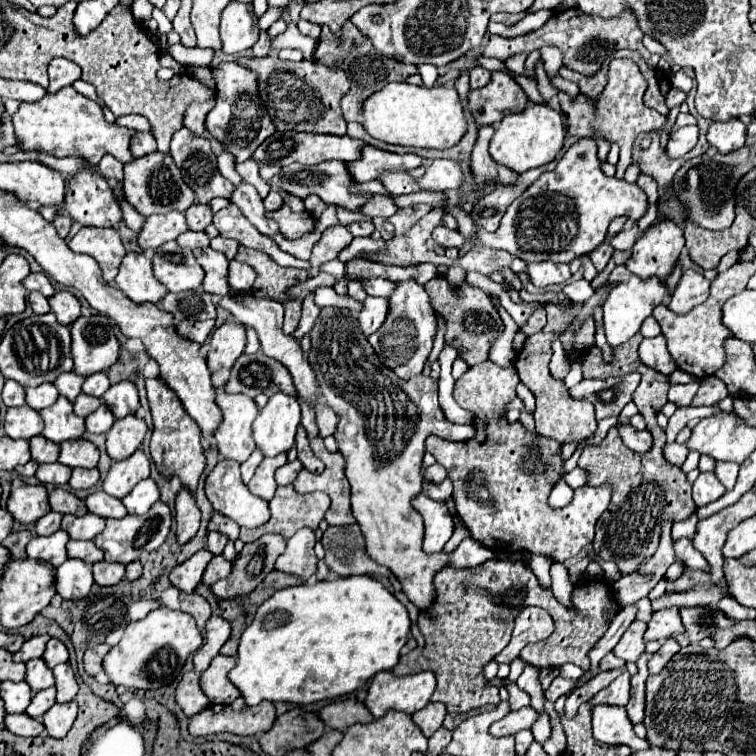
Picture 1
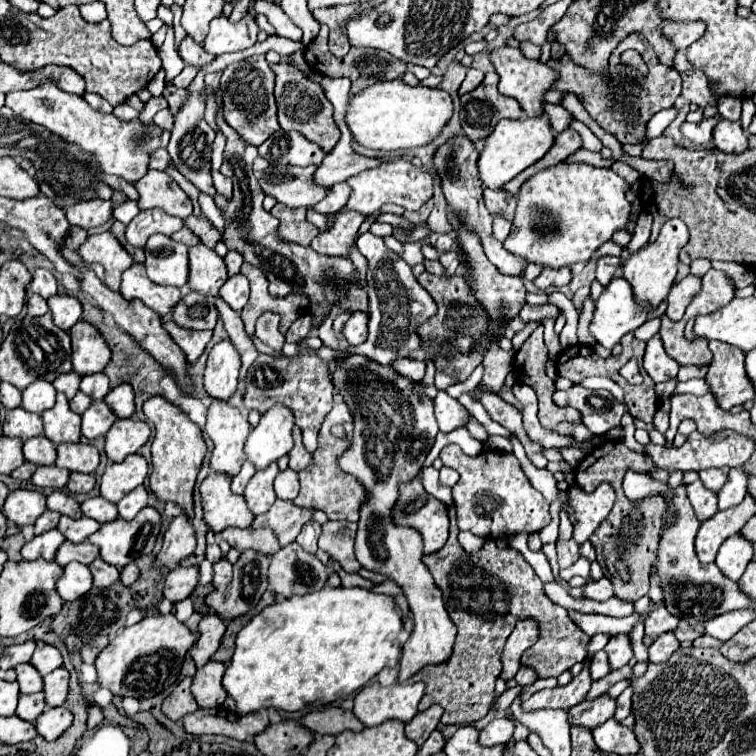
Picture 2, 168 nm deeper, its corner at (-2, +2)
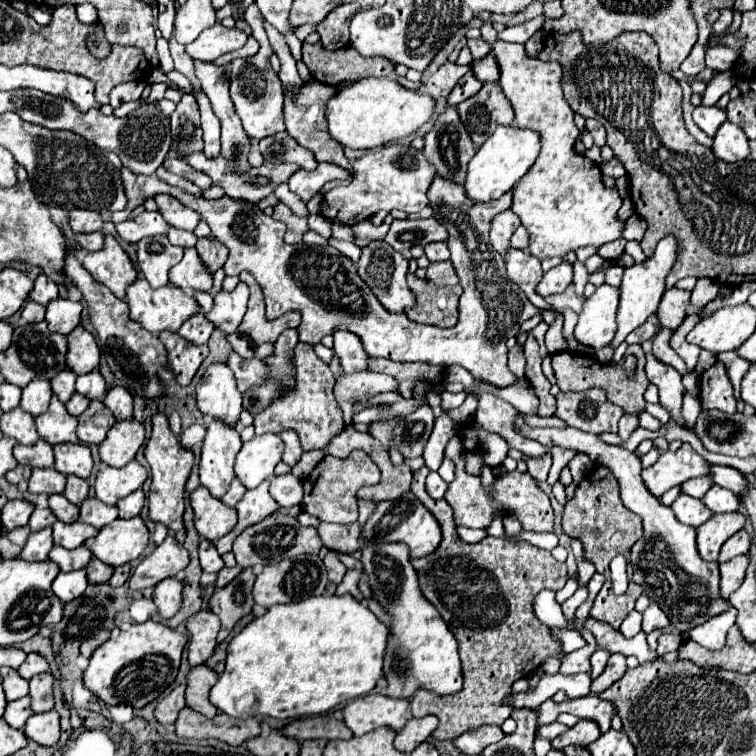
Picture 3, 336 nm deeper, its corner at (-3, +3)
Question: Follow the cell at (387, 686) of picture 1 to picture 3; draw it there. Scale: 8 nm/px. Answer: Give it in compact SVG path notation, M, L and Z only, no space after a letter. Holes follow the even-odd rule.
M369 693L345 705L343 721L355 733L355 737L383 725L401 731L409 719L409 703L409 699L389 699L381 693Z

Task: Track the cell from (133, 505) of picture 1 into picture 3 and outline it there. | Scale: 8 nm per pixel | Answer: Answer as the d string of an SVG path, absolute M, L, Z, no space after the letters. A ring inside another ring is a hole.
M141 489L133 491L131 495L127 495L121 503L117 503L117 509L119 509L119 517L123 519L131 519L135 515L141 513L141 507L143 507L143 501L145 501L145 495Z

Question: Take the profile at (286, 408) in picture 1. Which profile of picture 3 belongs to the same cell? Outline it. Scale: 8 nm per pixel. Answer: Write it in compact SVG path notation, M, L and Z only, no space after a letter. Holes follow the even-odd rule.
M277 433L255 435L251 441L243 443L237 453L235 475L247 489L257 487L263 479L273 475L275 465L281 461L285 443Z

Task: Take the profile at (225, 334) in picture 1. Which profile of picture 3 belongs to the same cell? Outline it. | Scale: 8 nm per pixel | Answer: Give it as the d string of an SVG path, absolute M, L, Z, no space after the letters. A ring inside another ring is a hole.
M217 361L207 367L196 386L197 407L203 415L211 415L229 425L239 421L242 394L237 389L237 381L227 363Z

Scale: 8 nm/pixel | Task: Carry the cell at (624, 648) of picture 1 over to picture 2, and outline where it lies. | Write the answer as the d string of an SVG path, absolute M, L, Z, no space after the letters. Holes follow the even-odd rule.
M626 634L620 636L612 636L610 642L606 644L606 654L608 654L608 662L610 662L610 670L618 670L622 666L626 666L630 662L632 648L630 648L630 640Z

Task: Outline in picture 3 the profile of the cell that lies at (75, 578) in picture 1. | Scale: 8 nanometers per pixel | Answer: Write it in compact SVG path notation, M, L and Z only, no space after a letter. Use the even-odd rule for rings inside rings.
M85 569L69 571L69 573L59 573L57 579L53 581L53 593L63 603L81 597L85 587L87 587L87 573L85 573Z

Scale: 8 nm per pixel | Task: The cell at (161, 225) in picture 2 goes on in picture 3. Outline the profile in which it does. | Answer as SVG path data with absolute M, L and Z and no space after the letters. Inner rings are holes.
M143 211L135 219L127 219L117 225L117 233L127 243L139 243L149 235L165 235L169 231L169 223L163 219L159 211Z

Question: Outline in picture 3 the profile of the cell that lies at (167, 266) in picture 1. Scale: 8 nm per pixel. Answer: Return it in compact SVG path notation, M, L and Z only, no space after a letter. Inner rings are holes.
M167 235L145 237L137 243L137 261L151 287L169 285L169 271L183 259L183 249L171 245Z

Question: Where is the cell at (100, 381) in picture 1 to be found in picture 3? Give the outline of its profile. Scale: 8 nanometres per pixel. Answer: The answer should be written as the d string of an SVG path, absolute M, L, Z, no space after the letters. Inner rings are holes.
M91 371L91 373L77 377L77 393L85 395L87 399L99 399L101 401L107 393L107 385L105 385L103 375L99 371Z

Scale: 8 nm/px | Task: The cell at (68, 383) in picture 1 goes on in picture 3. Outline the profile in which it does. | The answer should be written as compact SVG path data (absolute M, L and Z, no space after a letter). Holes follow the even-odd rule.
M65 369L57 377L53 377L51 387L53 387L53 393L61 399L61 403L67 403L75 393L75 379L77 375L71 369Z

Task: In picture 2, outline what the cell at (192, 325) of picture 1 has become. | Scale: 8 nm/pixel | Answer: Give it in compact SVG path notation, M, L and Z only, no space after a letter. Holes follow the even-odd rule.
M172 320L164 322L162 326L164 326L164 330L168 330L170 338L180 346L180 350L184 352L188 364L194 364L194 362L198 360L198 356L204 352L206 344L208 344L210 338L212 338L212 332L210 332L210 330L204 330L204 332L184 330L184 328L176 326Z

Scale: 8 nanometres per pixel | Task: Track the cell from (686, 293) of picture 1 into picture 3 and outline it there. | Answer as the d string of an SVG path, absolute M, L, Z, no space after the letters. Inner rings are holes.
M671 287L663 293L661 305L657 309L657 317L661 321L661 327L667 329L677 329L685 315L687 315L687 307L691 303L691 291L687 289L679 289L679 287Z

